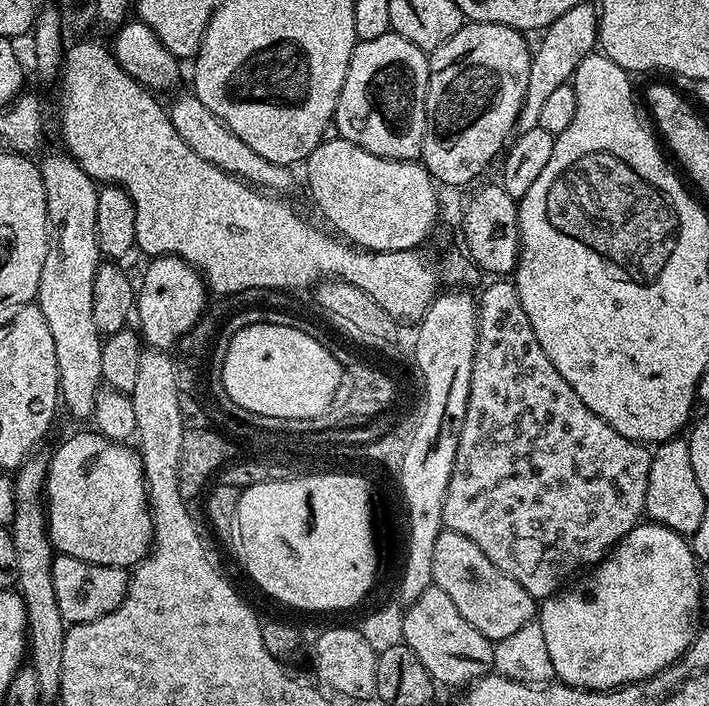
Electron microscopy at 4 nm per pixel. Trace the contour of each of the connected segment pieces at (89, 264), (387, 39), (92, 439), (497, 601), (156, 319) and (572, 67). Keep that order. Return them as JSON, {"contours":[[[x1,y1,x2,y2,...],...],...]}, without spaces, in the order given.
{"contours":[[[67,151,52,152,45,160,39,161,40,173,42,174,42,182,46,190,46,210,48,211,48,249,46,250,46,262,42,262,42,278,38,282,38,290,36,291,35,303,39,304,42,310,42,318,46,318,46,326,50,326,50,334,54,338,54,346,52,347,52,355,56,357,58,362,58,370,60,371,60,400,68,407,68,412,72,416,77,416,80,420,87,421,94,410,94,398,100,392,102,381,102,334,96,328,94,322,94,274,96,268,102,263,102,253,98,242,96,241,96,215,98,214,98,184,86,174,86,170,82,170,82,166,78,166,78,162,73,156,68,155]],[[391,30,386,34,382,34,382,38,370,38,369,40,359,41,355,50,352,51,350,66,346,70,346,82,342,82,340,97,336,103,334,128,340,131,337,132,339,139,354,142,358,146,362,146,362,150,366,150,370,154,378,154,387,160,415,161,422,150,424,131,426,130,426,110,424,109,424,103,426,102,426,90,428,89,428,58,429,53,422,51,418,46,414,46,414,42,402,38,397,32]],[[89,430,72,436,48,460,46,515,48,536,59,555,73,556,98,566,131,569,152,551,152,511,148,509,148,487,144,485,144,468,135,447,108,440,102,433]],[[440,531,434,542,432,583,450,597,450,602,458,606,458,614,462,614,478,634,493,642,510,638,514,630,522,630,522,626,533,623,538,612,536,597,522,590,514,578,498,570,498,566,494,566,494,562,466,538,466,534]],[[179,256,153,257,148,264,142,282,138,284,134,308,138,330,141,339,151,349,169,351,205,313,208,287,203,275]],[[581,2,578,6,566,10,566,14,562,14,562,18,558,18,550,27,543,29,540,38,540,45,535,45,532,53,530,82,526,88,526,98,522,102,522,110,516,119,517,133,540,127,538,113,542,111,542,106,547,102,551,92,557,86,569,83,578,70,582,58,597,51,600,39,600,13,597,5]]]}

